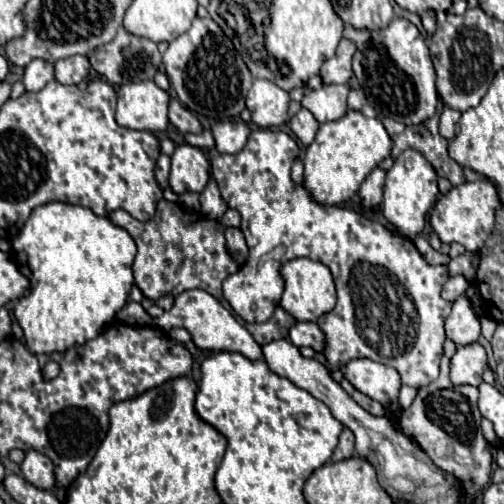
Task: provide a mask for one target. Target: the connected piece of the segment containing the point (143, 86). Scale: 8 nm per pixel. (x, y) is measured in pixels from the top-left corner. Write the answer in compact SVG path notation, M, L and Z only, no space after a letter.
M136 81L124 83L118 87L118 105L116 105L116 123L126 129L140 129L158 133L168 127L168 99L170 95L162 91L154 81Z

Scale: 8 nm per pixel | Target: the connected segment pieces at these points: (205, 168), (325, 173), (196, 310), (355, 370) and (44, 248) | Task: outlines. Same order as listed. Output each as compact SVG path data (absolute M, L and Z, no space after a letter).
M188 143L184 145L178 145L174 155L172 155L172 169L170 169L170 187L176 195L182 195L182 193L202 193L204 187L208 185L210 181L210 163L206 159L206 155L198 149L198 147L192 147Z
M348 111L342 119L322 123L304 157L304 189L318 205L342 205L358 193L368 173L390 155L392 139L380 119L368 119L360 111Z
M190 289L190 291L184 291L180 297L176 297L172 309L164 311L162 317L154 319L154 325L164 331L170 331L174 327L184 327L192 335L194 345L200 349L236 351L236 353L242 353L250 361L258 361L264 357L262 347L254 341L254 337L248 333L248 329L244 325L240 325L232 317L232 313L228 313L228 309L224 309L210 293L204 293L202 289Z
M352 359L344 365L344 377L354 385L354 389L384 407L398 403L402 381L396 369L388 365L382 365L372 359Z
M58 201L36 207L20 235L11 240L11 248L32 287L30 295L14 305L14 317L36 355L64 351L96 337L128 301L134 283L134 239L88 207Z

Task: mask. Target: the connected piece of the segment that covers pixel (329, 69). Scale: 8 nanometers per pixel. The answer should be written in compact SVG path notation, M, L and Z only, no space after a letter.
M340 39L340 45L336 49L336 55L328 61L324 61L320 75L324 83L348 83L352 77L352 57L356 53L356 45L350 39Z

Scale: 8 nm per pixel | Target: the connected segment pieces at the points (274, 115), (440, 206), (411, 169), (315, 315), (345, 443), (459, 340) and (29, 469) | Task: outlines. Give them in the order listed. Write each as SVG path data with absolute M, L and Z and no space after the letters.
M254 79L246 97L246 107L252 113L252 121L264 129L282 127L288 123L288 103L288 93L266 79Z
M474 181L474 183L462 183L458 187L452 187L446 195L442 195L432 213L430 213L430 225L438 233L442 243L460 243L466 247L466 251L478 251L484 247L484 241L488 239L492 225L494 225L494 213L500 205L496 187L486 181Z
M416 149L402 151L394 159L392 169L386 173L381 210L384 217L390 223L394 223L400 233L404 233L404 237L414 237L424 229L424 221L426 221L424 215L428 213L428 209L434 205L438 197L436 179L438 179L436 171L432 169L430 161Z
M292 259L282 267L282 277L286 281L284 295L280 305L296 319L296 321L318 321L322 315L330 313L336 307L336 289L332 273L326 265L312 259Z
M344 429L340 435L340 443L332 455L332 461L344 461L354 455L354 435L350 429Z
M458 297L452 303L452 313L446 319L446 337L458 347L476 343L480 337L480 321L474 315L468 297Z
M12 449L8 457L16 463L20 463L24 459L20 463L20 469L22 469L22 475L28 483L32 483L40 489L54 489L56 487L54 485L54 465L46 455L34 451L34 449L26 451L26 455L20 449Z

